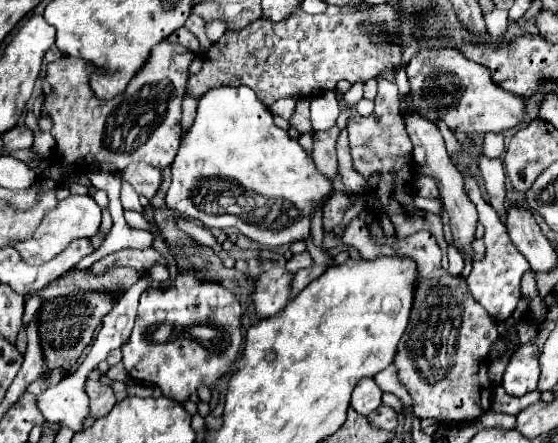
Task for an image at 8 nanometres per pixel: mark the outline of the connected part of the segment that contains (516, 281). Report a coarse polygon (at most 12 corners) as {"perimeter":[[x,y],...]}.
{"perimeter":[[468,174],[486,256],[466,282],[498,320],[514,312],[530,268],[510,242],[498,212]]}

